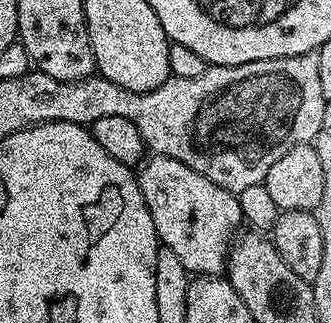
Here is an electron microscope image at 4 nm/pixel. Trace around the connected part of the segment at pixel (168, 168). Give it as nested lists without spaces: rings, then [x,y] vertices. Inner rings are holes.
[[[157,154],[147,155],[136,175],[161,247],[172,250],[191,274],[222,276],[237,228],[244,224],[237,195],[224,190],[224,186],[216,186],[204,174],[196,174],[192,166]]]

